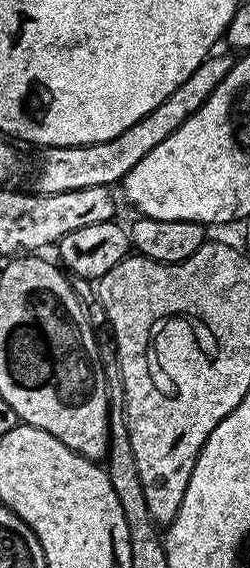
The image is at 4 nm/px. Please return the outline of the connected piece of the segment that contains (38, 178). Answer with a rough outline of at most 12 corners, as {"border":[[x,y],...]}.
{"border":[[207,57],[116,139],[43,148],[40,193],[117,186],[228,75]]}

